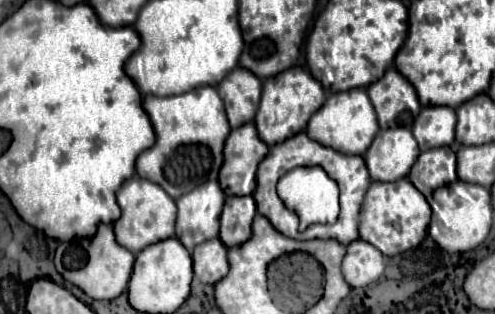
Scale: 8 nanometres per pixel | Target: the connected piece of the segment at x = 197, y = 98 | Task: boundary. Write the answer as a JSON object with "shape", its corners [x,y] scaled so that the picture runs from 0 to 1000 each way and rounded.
{"shape":[[[398,277],[370,303],[349,309],[289,309],[289,347],[297,354],[317,449],[309,468],[289,481],[277,506],[277,557],[321,583],[333,608],[358,634],[378,608],[390,608],[402,583],[438,570],[451,519],[451,455],[467,417],[451,322],[434,277]]]}

